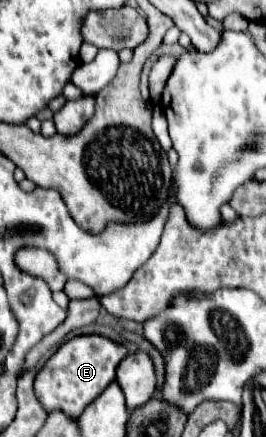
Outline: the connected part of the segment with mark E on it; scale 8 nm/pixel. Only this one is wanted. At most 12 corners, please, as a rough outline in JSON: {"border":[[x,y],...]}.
{"border":[[104,335],[66,341],[36,375],[46,411],[72,419],[128,355]]}

